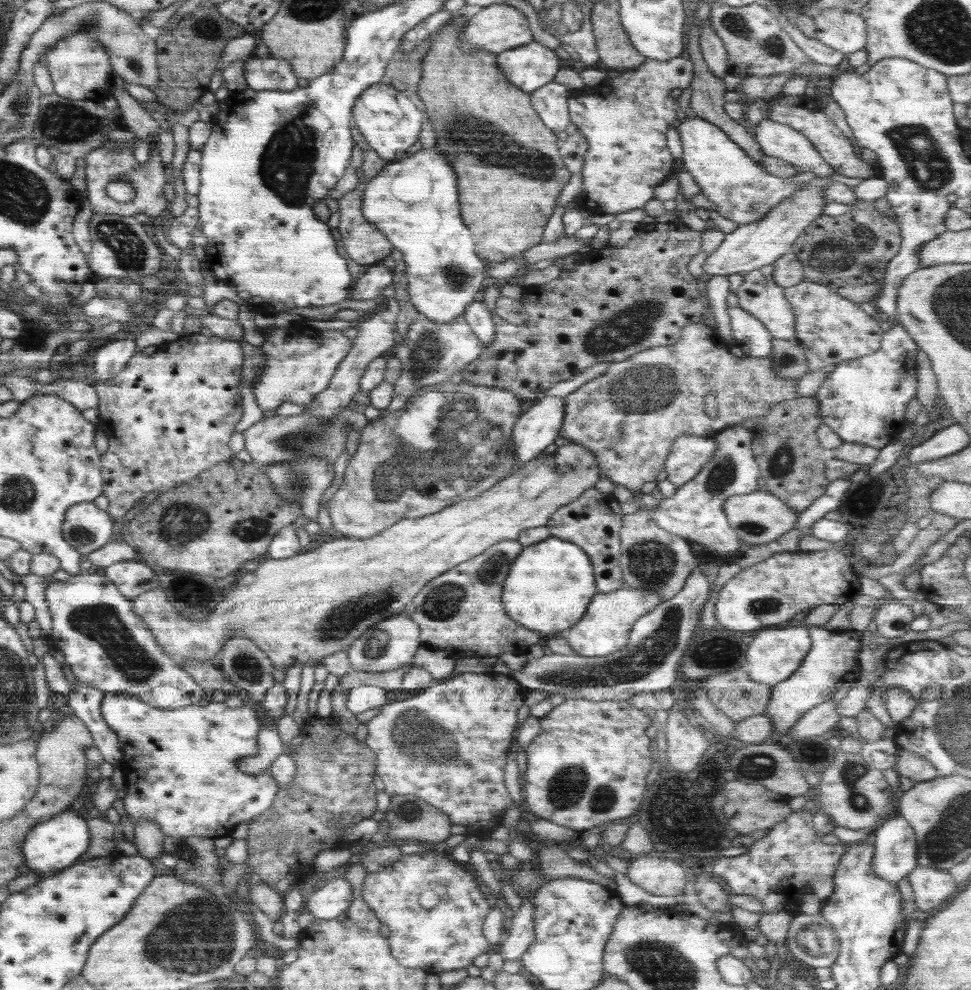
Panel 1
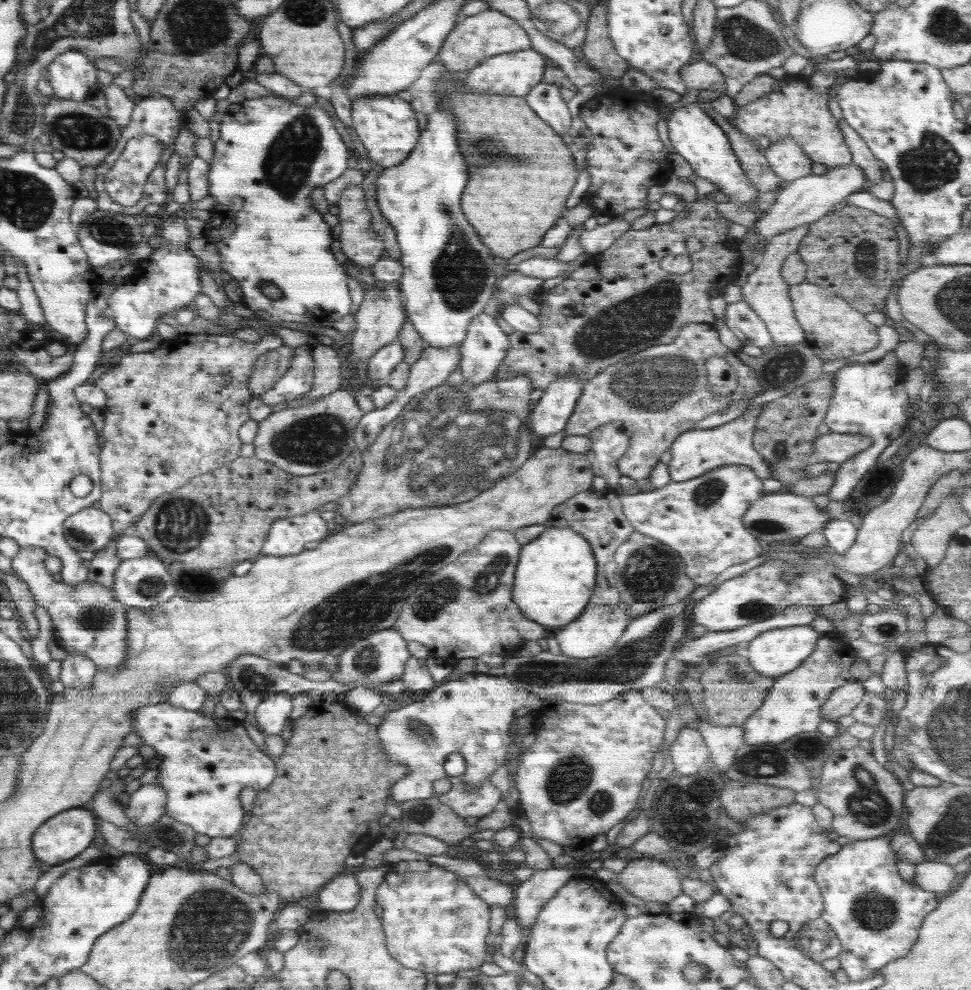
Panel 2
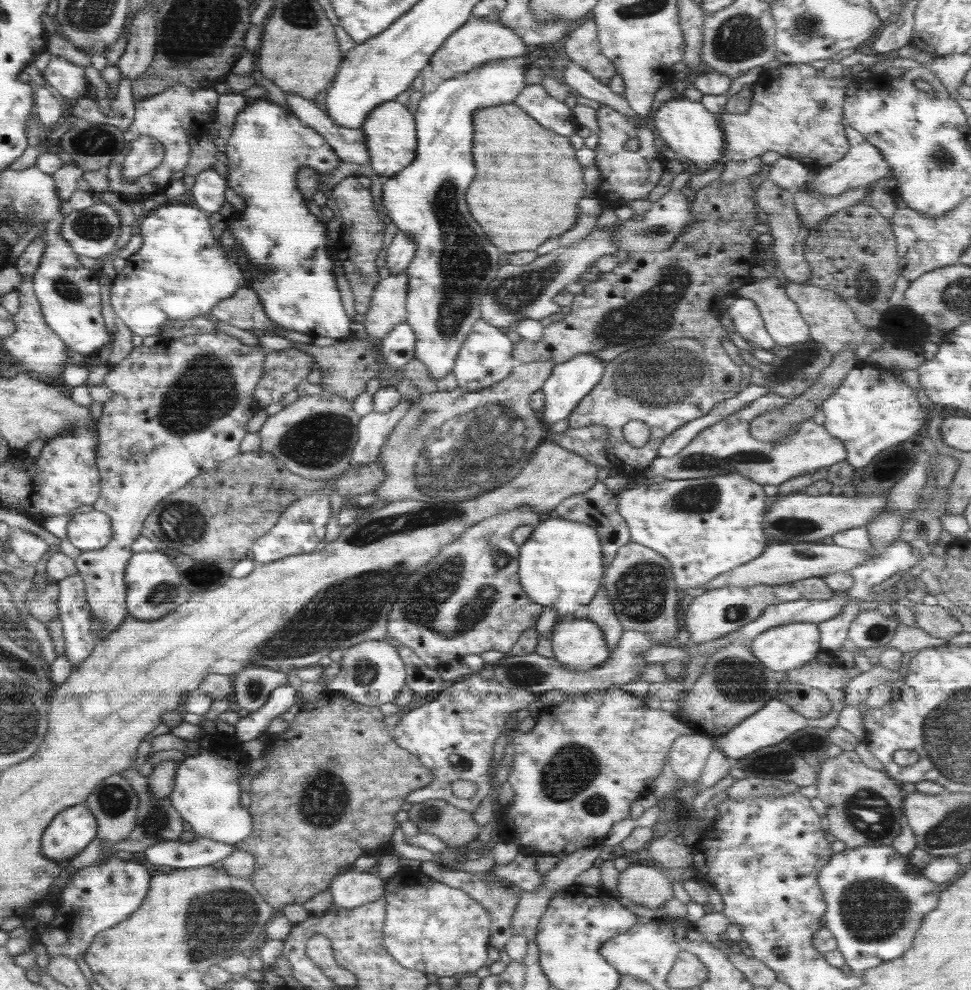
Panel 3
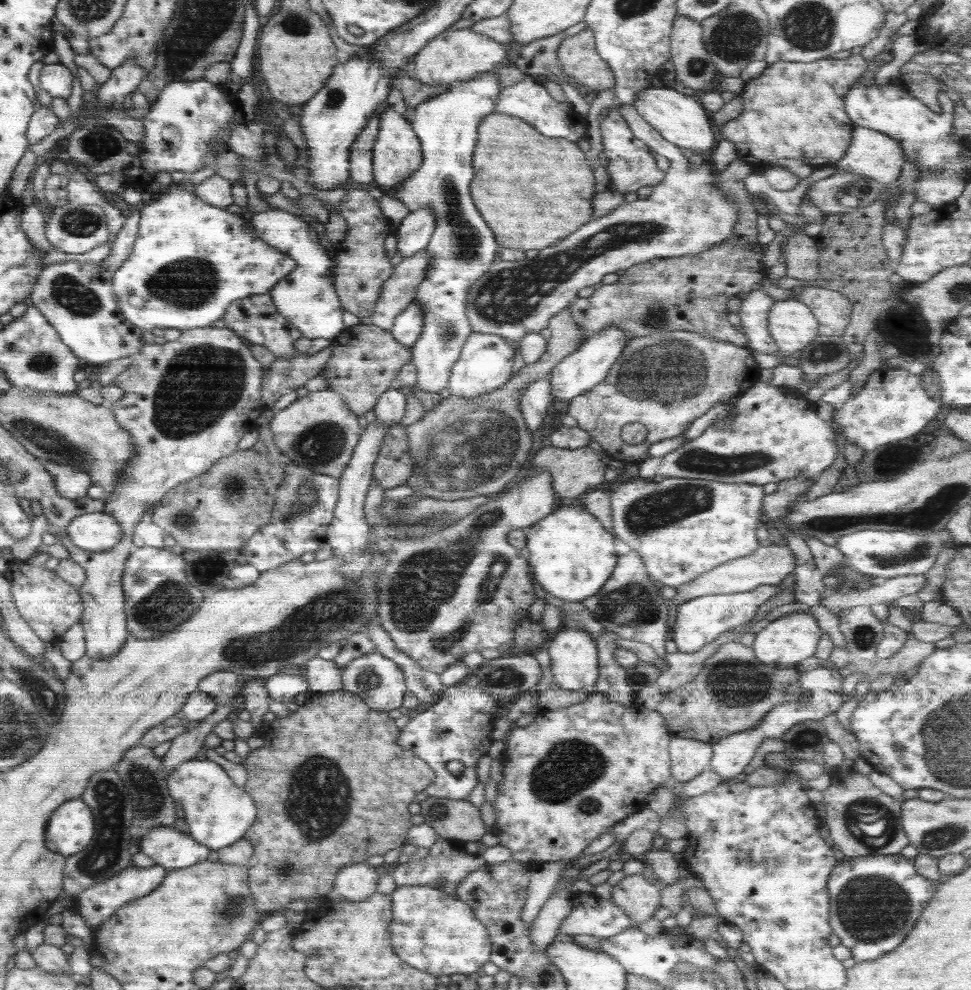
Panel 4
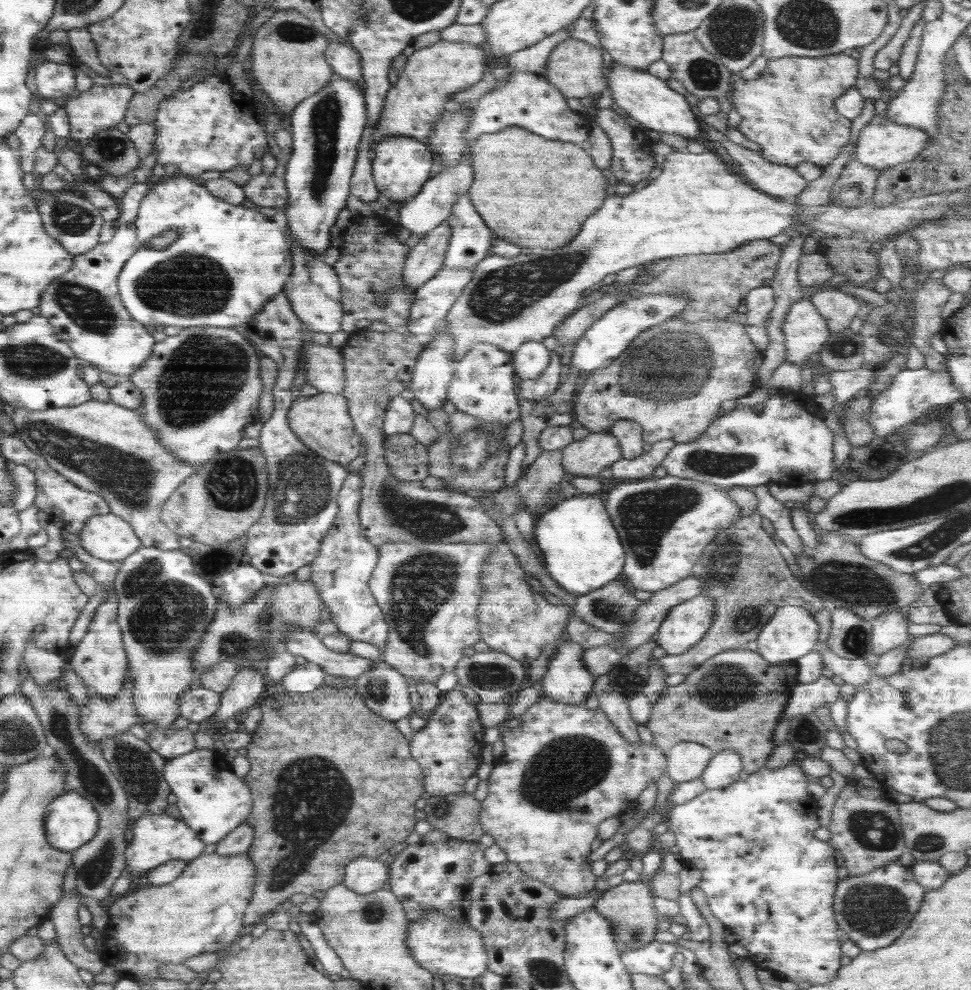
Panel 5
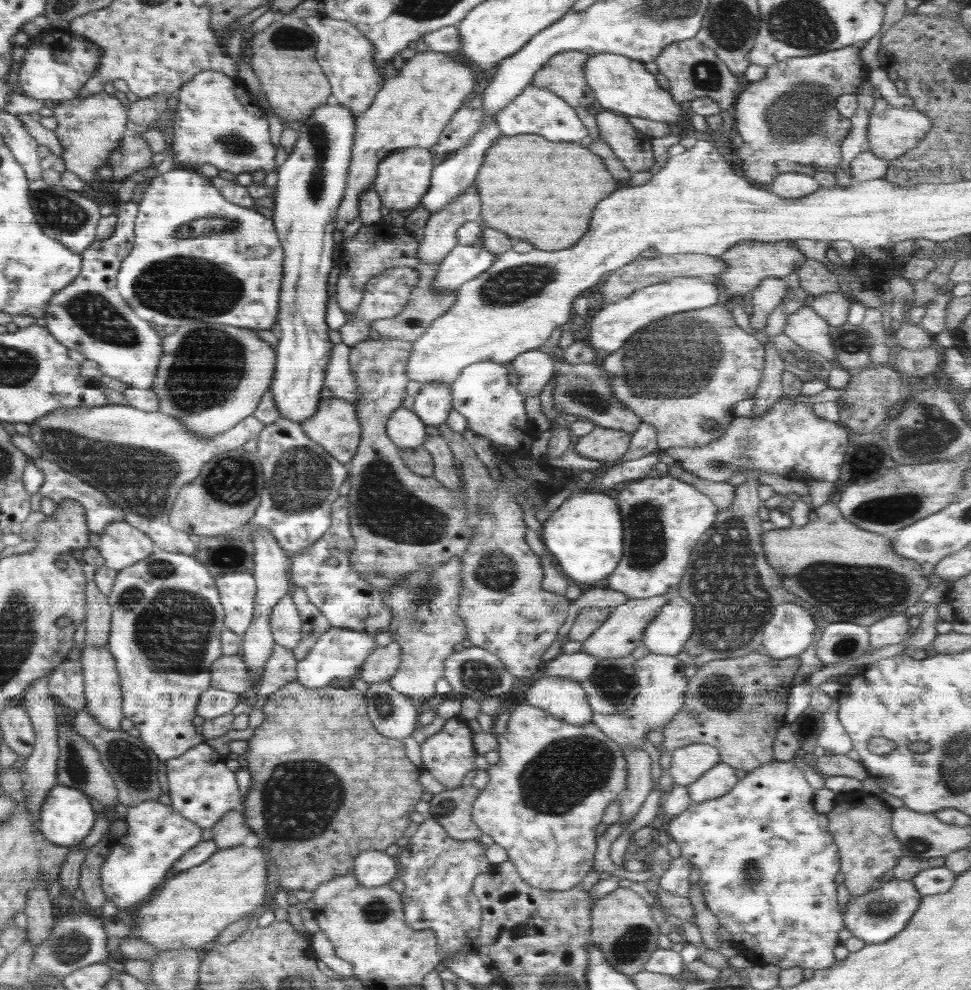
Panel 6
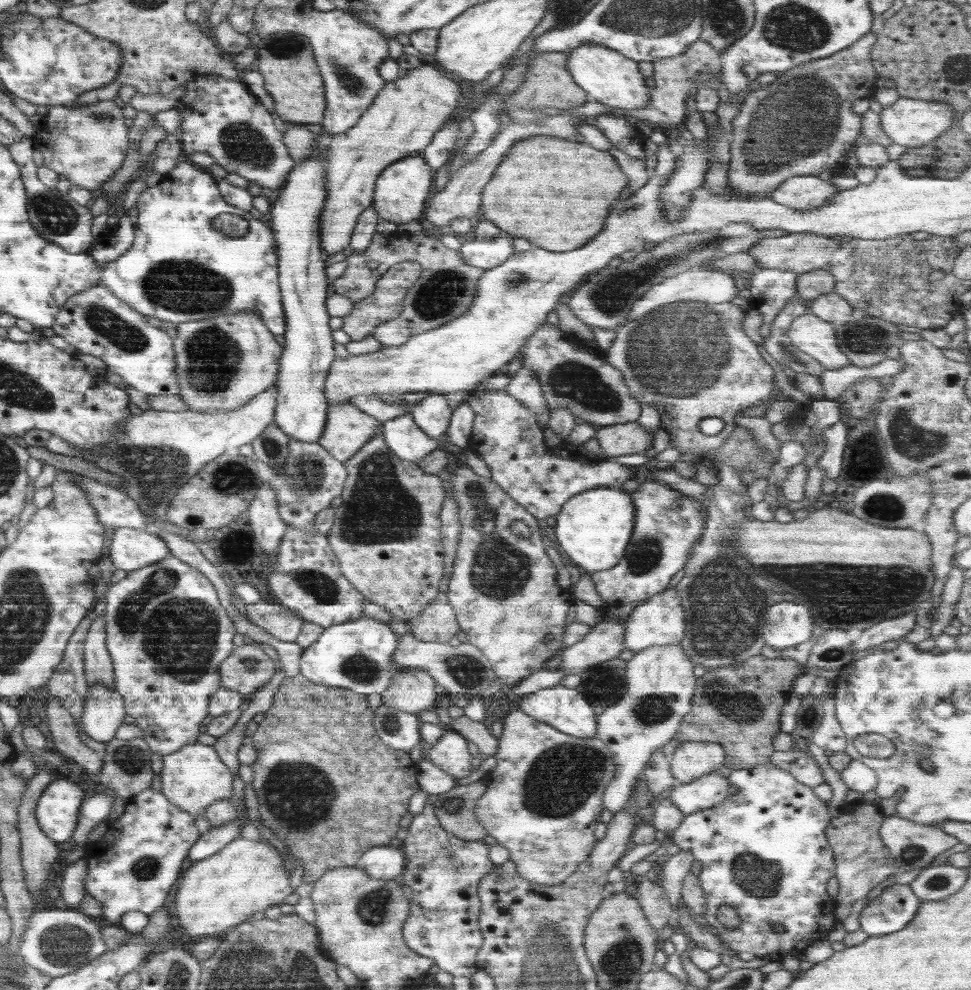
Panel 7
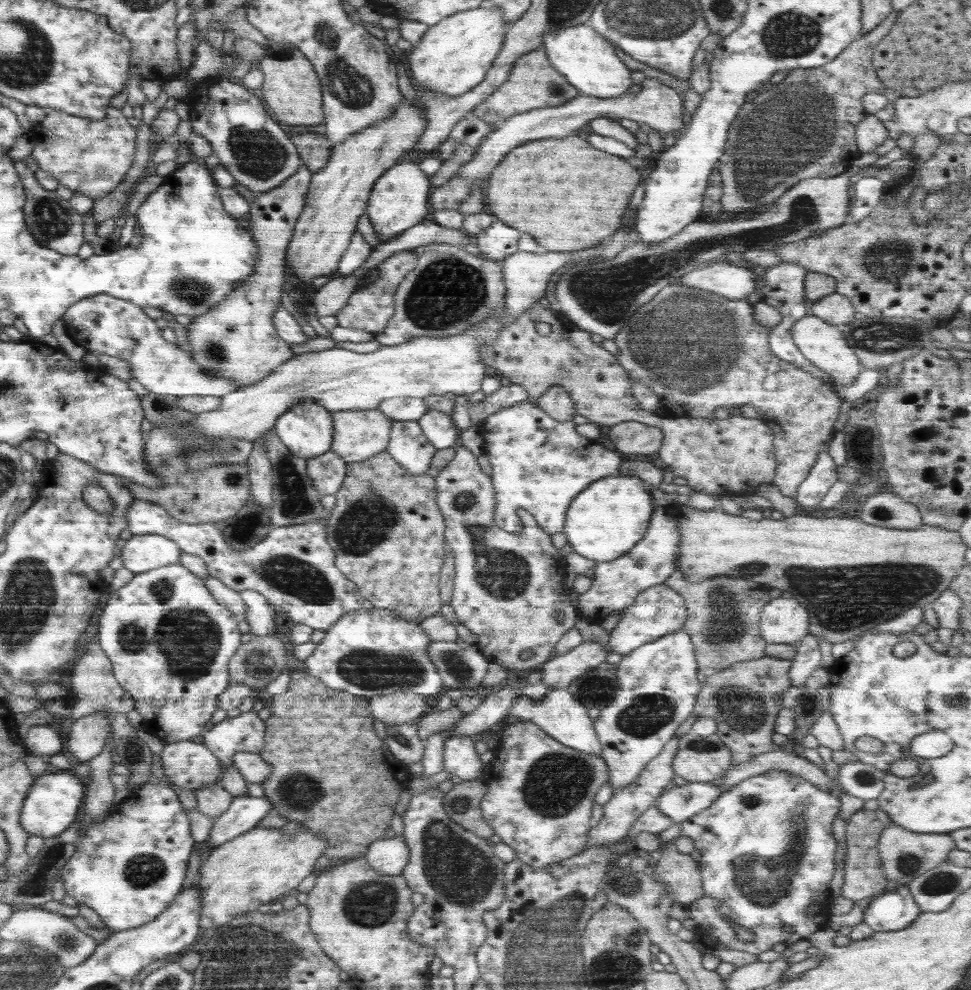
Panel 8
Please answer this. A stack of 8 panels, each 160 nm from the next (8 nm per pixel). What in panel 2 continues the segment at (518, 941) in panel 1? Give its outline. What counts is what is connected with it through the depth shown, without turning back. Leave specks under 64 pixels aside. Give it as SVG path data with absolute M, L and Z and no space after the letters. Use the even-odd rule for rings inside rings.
M550 868L535 871L526 881L520 882L514 890L514 916L519 924L531 926L536 922L542 907L556 894L556 891L571 880L574 872L570 868Z

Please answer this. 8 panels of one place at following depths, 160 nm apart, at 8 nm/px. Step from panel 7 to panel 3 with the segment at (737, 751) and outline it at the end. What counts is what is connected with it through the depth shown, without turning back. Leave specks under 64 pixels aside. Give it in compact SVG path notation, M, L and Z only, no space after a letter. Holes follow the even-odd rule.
M743 643L730 644L710 655L692 689L673 698L678 705L678 722L708 737L728 733L740 722L762 710L773 698L788 701L795 712L809 720L820 719L832 711L832 703L821 689L788 680L785 671L766 668Z

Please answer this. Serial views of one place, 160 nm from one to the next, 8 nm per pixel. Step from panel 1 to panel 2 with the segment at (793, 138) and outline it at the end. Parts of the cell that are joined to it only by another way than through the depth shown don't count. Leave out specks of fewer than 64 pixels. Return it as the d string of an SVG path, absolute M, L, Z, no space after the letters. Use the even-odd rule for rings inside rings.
M778 140L769 146L764 150L764 157L776 176L790 183L811 174L813 162L796 142Z

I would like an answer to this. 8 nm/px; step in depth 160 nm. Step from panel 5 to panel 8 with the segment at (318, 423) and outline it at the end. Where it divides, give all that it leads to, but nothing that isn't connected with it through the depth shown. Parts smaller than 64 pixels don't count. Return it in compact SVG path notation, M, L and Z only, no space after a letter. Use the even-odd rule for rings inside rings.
M377 409L332 412L333 439L331 450L346 462L360 462L382 452L388 446L392 420Z

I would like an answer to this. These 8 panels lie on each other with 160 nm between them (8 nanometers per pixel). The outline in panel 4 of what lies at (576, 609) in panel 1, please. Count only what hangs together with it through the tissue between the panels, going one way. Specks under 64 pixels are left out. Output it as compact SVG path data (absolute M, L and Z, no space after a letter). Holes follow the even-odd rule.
M559 504L548 516L541 518L536 524L523 527L527 543L524 548L528 561L528 571L548 595L567 602L582 602L596 595L600 588L611 578L618 560L614 549L614 534L608 532L600 521L580 505L568 506Z

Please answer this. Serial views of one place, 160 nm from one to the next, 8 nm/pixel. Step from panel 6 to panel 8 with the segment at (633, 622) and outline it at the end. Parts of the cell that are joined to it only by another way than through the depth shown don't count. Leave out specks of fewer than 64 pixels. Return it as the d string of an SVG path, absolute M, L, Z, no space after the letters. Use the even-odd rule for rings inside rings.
M583 642L580 646L576 646L573 650L566 654L560 654L560 656L552 656L551 660L548 660L539 670L542 671L541 682L552 686L554 690L566 689L569 684L579 676L590 669L596 668L599 664L606 662L606 657L609 654L609 650L598 644L598 642Z

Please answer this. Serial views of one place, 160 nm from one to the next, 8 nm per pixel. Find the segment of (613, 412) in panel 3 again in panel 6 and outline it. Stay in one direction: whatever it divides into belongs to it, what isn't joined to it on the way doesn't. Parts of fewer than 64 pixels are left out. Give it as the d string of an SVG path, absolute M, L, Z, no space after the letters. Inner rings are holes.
M721 302L711 307L678 312L674 316L655 320L626 339L622 348L604 358L601 367L612 379L613 395L625 408L637 414L641 422L654 426L657 434L656 446L661 450L681 446L704 446L723 435L730 421L737 417L734 413L736 403L753 398L762 381L765 347L756 337L736 325L732 311L725 307L726 304ZM705 420L713 420L715 427L704 430Z

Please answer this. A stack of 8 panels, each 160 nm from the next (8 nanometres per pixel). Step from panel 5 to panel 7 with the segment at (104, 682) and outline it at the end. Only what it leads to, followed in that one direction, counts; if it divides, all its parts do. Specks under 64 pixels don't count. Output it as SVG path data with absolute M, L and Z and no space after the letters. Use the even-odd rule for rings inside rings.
M94 683L87 687L80 727L92 740L107 743L127 716L123 695L115 688Z

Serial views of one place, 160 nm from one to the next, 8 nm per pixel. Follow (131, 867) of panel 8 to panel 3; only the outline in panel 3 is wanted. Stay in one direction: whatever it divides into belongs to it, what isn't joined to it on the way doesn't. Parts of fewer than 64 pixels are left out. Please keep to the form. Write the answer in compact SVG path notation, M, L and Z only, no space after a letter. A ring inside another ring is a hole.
M197 836L193 841L184 843L179 840L162 840L150 846L144 851L144 856L154 866L172 866L178 869L198 869L202 866L210 866L214 863L228 859L232 855L235 845L225 842L218 842L209 838Z

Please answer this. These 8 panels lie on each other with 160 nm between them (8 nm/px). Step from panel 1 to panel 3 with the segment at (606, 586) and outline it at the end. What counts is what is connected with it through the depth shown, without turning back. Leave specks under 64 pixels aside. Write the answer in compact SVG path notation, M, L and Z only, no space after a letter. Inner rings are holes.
M596 481L586 492L575 494L565 498L547 517L563 518L572 522L581 522L596 529L596 534L600 539L603 565L608 569L609 564L614 560L618 549L631 540L624 518L618 512L618 492L608 489L604 483ZM602 583L594 599L588 604L588 616L590 622L594 622L604 634L604 642L608 648L609 656L618 648L622 638L623 628L620 626L616 610L612 610L610 598L606 594L606 588Z

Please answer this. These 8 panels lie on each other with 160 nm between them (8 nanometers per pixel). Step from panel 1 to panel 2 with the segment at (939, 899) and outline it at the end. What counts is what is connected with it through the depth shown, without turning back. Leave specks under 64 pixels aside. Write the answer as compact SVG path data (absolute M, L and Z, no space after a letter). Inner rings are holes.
M926 860L916 865L914 881L928 892L935 892L939 896L948 894L954 880L954 864Z

